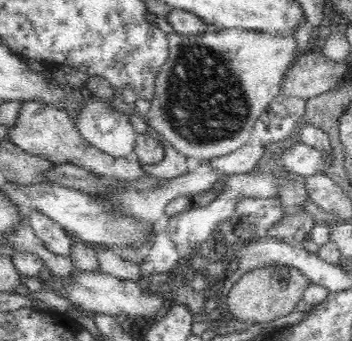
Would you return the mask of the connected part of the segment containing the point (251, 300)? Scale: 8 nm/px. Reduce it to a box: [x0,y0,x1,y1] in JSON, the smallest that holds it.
[227,265,311,324]

